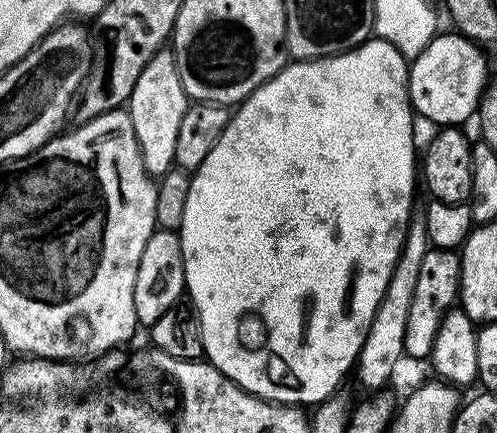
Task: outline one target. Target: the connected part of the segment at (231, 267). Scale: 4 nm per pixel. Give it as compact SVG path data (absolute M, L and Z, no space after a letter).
M374 36L355 50L345 50L343 54L294 60L283 66L276 77L252 91L233 111L212 152L208 152L193 171L180 223L186 294L202 333L205 361L213 364L247 394L255 394L266 402L277 402L283 406L314 408L338 392L345 383L342 381L346 373L355 369L372 316L376 316L376 308L388 288L406 239L406 226L412 213L410 205L414 202L414 178L416 182L414 122L416 115L410 104L408 60L395 46Z

